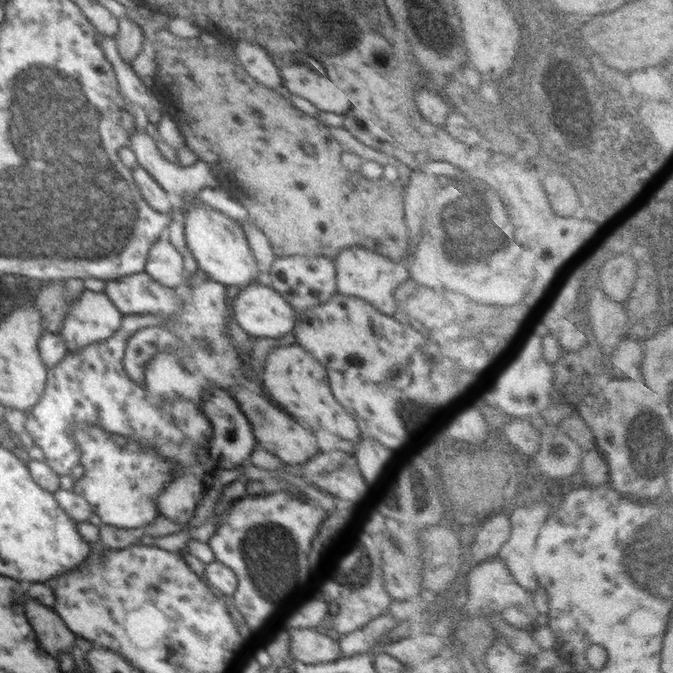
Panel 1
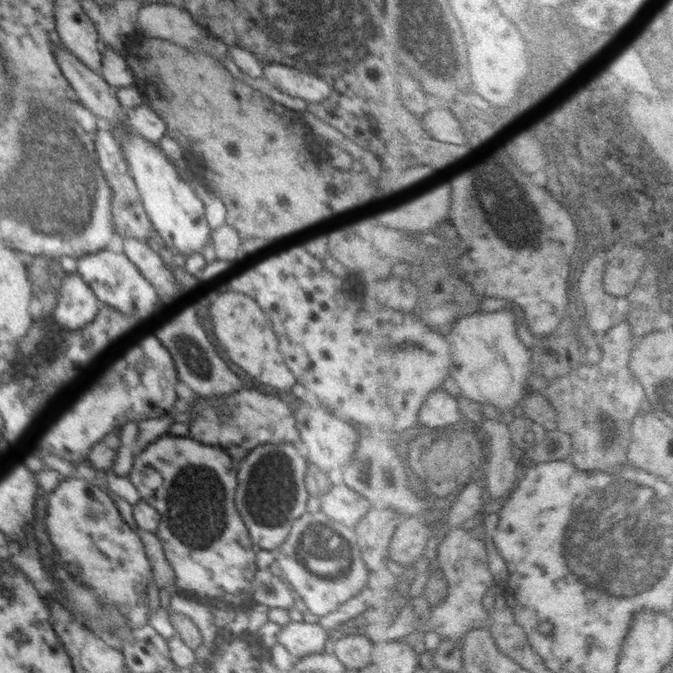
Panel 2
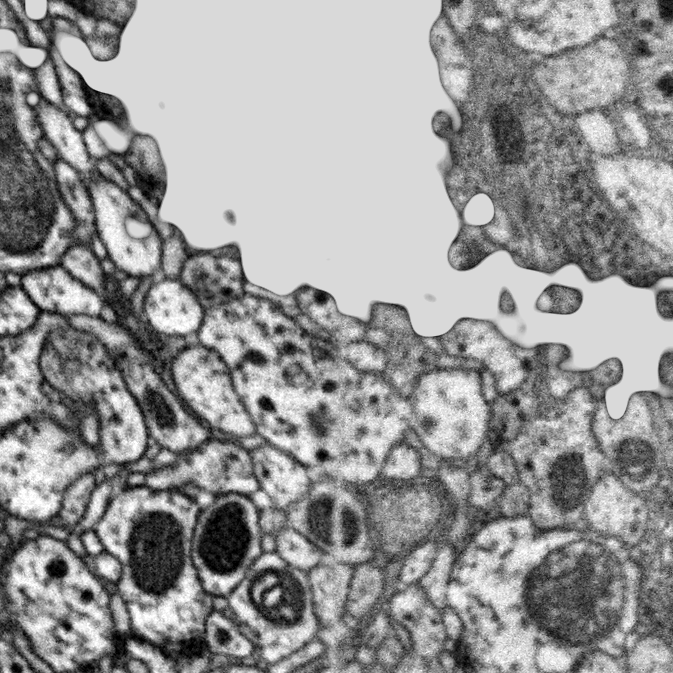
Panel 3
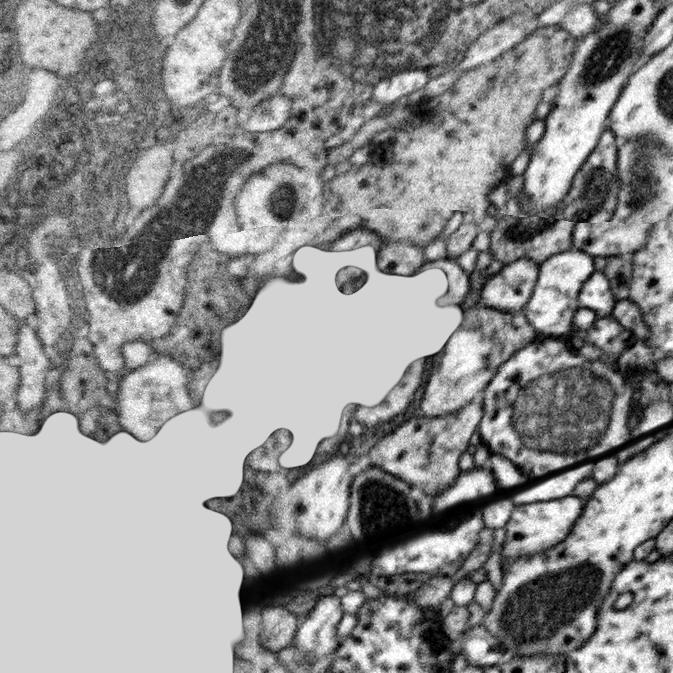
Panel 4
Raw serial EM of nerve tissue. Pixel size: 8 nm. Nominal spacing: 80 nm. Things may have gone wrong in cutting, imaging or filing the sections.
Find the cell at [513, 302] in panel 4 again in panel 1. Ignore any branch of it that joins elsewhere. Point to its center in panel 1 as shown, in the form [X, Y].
[166, 266]

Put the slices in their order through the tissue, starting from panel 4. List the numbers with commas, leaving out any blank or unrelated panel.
4, 2, 3, 1

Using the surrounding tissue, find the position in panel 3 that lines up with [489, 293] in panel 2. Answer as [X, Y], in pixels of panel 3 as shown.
[458, 356]

